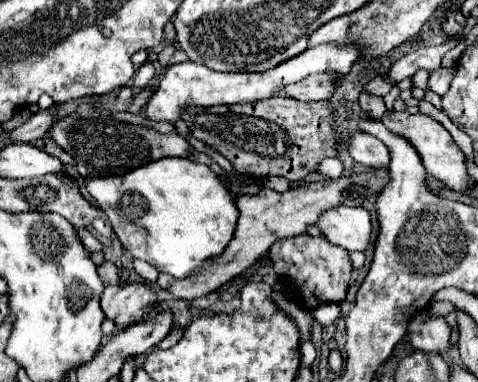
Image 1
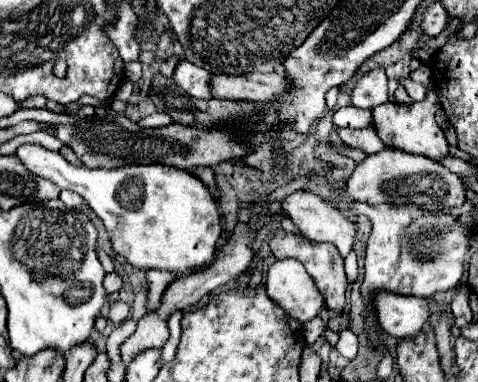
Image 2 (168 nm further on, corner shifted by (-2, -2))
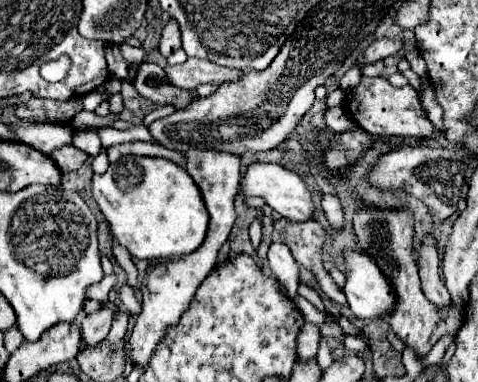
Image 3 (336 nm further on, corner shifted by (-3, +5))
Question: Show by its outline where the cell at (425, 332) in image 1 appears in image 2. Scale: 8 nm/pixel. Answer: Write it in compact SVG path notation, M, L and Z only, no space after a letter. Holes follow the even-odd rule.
M378 292L378 322L382 330L394 338L416 338L424 328L424 322L432 316L432 304L424 298L394 296Z

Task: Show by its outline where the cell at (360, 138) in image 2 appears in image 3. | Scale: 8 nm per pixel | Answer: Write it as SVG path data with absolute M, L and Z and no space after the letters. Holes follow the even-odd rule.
M331 107L325 111L323 115L325 119L325 125L331 129L331 131L345 131L349 127L355 127L355 121L351 121L351 117L347 117L347 113L341 109L341 107Z

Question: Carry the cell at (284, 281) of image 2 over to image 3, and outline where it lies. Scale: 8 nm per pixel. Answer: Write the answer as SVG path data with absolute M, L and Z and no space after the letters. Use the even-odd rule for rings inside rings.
M271 243L267 259L269 259L269 265L271 265L273 277L279 281L281 289L291 299L295 299L301 279L299 279L297 261L291 257L291 251L287 249L287 245L283 245L283 243Z

